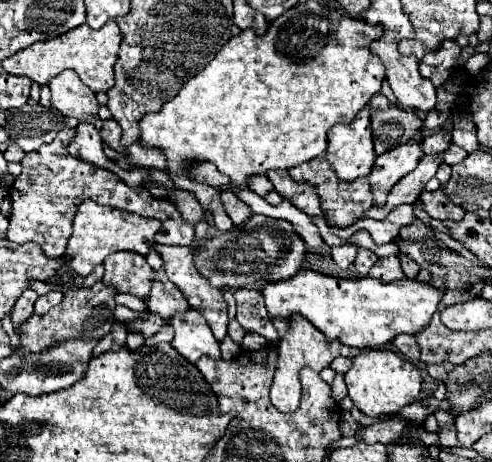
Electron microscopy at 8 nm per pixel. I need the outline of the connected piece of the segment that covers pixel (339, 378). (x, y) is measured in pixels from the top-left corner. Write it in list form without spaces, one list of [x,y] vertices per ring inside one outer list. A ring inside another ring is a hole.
[[[337,374],[337,376],[335,376],[335,380],[333,380],[333,384],[331,384],[331,390],[333,390],[333,396],[335,396],[335,400],[337,400],[337,402],[339,402],[341,398],[345,398],[345,396],[347,396],[345,374]]]

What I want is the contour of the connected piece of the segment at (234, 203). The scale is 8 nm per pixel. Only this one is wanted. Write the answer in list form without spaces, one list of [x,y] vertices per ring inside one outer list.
[[[230,191],[221,192],[221,200],[234,226],[240,226],[251,215],[251,209]]]

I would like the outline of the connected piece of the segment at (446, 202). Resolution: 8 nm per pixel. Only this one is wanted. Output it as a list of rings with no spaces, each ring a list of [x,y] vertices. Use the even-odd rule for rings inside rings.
[[[443,188],[435,192],[425,190],[421,194],[421,200],[423,200],[425,211],[431,218],[437,218],[443,222],[459,222],[465,216],[465,208],[459,208],[457,204],[453,204]]]

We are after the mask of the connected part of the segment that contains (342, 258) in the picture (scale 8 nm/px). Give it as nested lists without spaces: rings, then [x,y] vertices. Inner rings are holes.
[[[343,244],[343,246],[337,246],[337,248],[331,250],[331,258],[337,262],[339,268],[347,270],[347,268],[353,266],[355,256],[357,256],[357,250],[359,248],[355,244]]]

